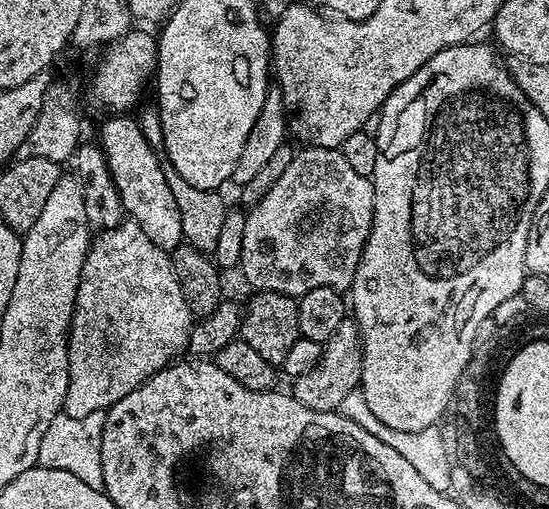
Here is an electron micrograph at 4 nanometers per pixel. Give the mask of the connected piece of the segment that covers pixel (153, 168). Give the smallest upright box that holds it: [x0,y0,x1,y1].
[100,114,183,250]

